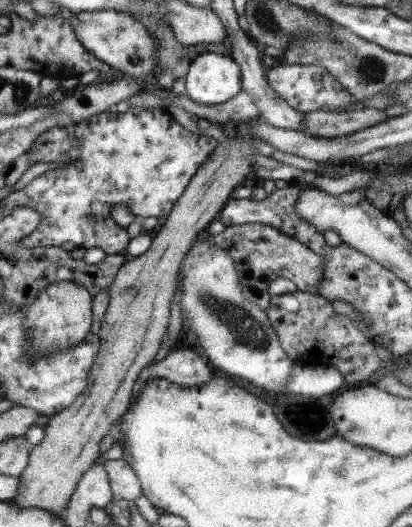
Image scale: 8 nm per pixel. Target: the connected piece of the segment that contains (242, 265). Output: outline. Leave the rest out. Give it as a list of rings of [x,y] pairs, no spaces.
[[[242,224],[242,226],[228,226],[220,234],[204,234],[210,244],[226,250],[226,254],[234,260],[234,270],[238,274],[238,288],[242,288],[242,298],[254,304],[260,310],[268,310],[270,296],[268,284],[276,278],[286,278],[296,284],[298,292],[316,294],[318,282],[322,282],[324,264],[318,254],[310,252],[308,246],[302,242],[292,240],[290,236],[282,234],[278,228],[264,226],[264,224]]]

